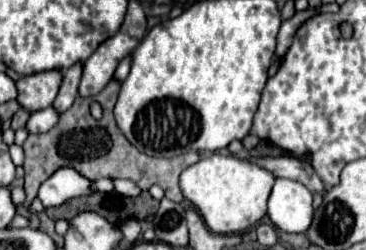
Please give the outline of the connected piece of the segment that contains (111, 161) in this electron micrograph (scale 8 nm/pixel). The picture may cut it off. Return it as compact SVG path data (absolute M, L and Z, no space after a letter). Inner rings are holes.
M111 79L107 83L107 87L93 97L103 107L101 121L93 121L93 117L89 115L89 103L93 99L91 97L77 97L75 103L61 115L61 121L51 131L29 135L25 139L25 143L23 143L25 193L27 193L25 205L31 205L33 197L39 191L39 185L63 165L69 165L69 167L75 167L77 171L83 171L83 175L87 175L89 179L101 179L101 177L131 179L141 187L141 191L147 191L153 183L157 183L165 191L167 199L177 201L177 203L183 201L183 191L179 187L179 175L183 169L187 169L189 165L199 161L199 153L189 151L187 155L177 155L175 159L163 159L163 157L149 157L149 155L143 155L141 151L137 151L125 139L125 135L119 131L115 117L113 117L113 107L115 107L115 101L119 95L119 87L121 87L121 81Z

